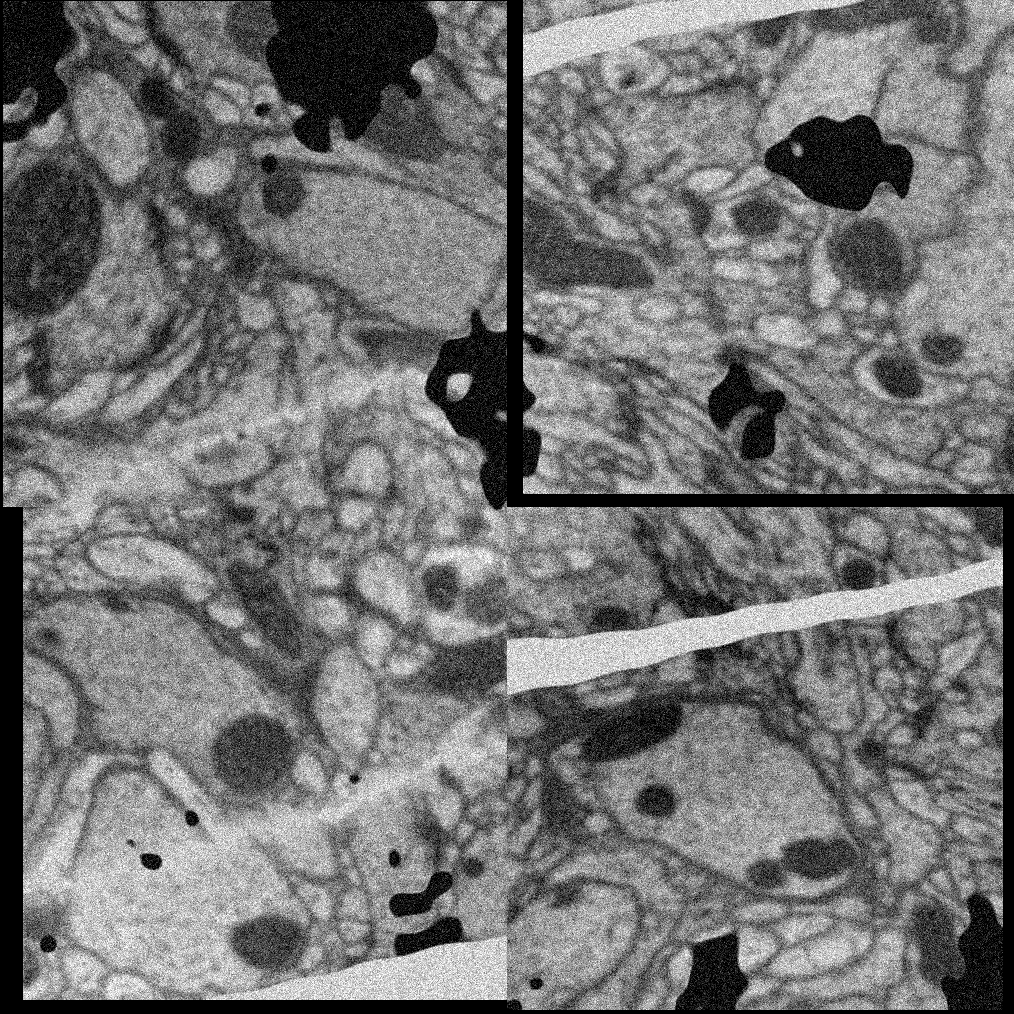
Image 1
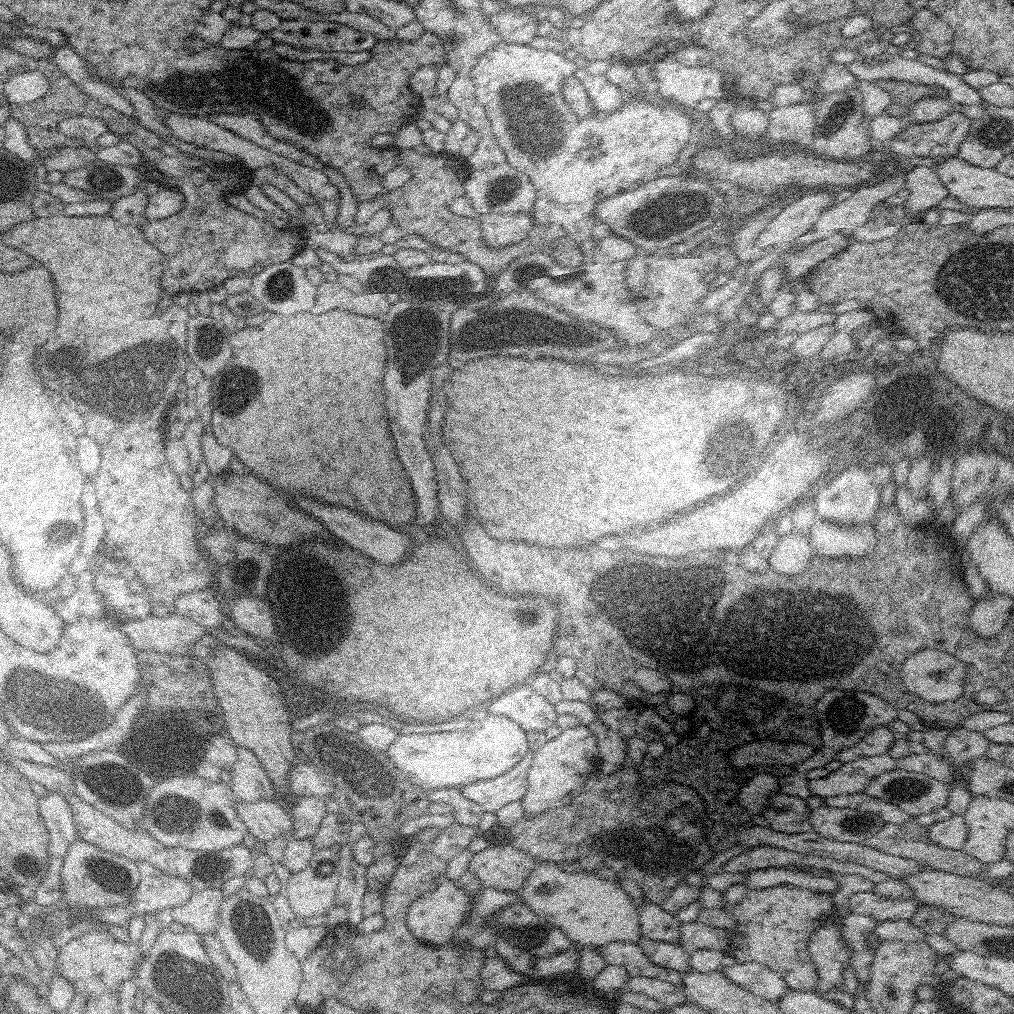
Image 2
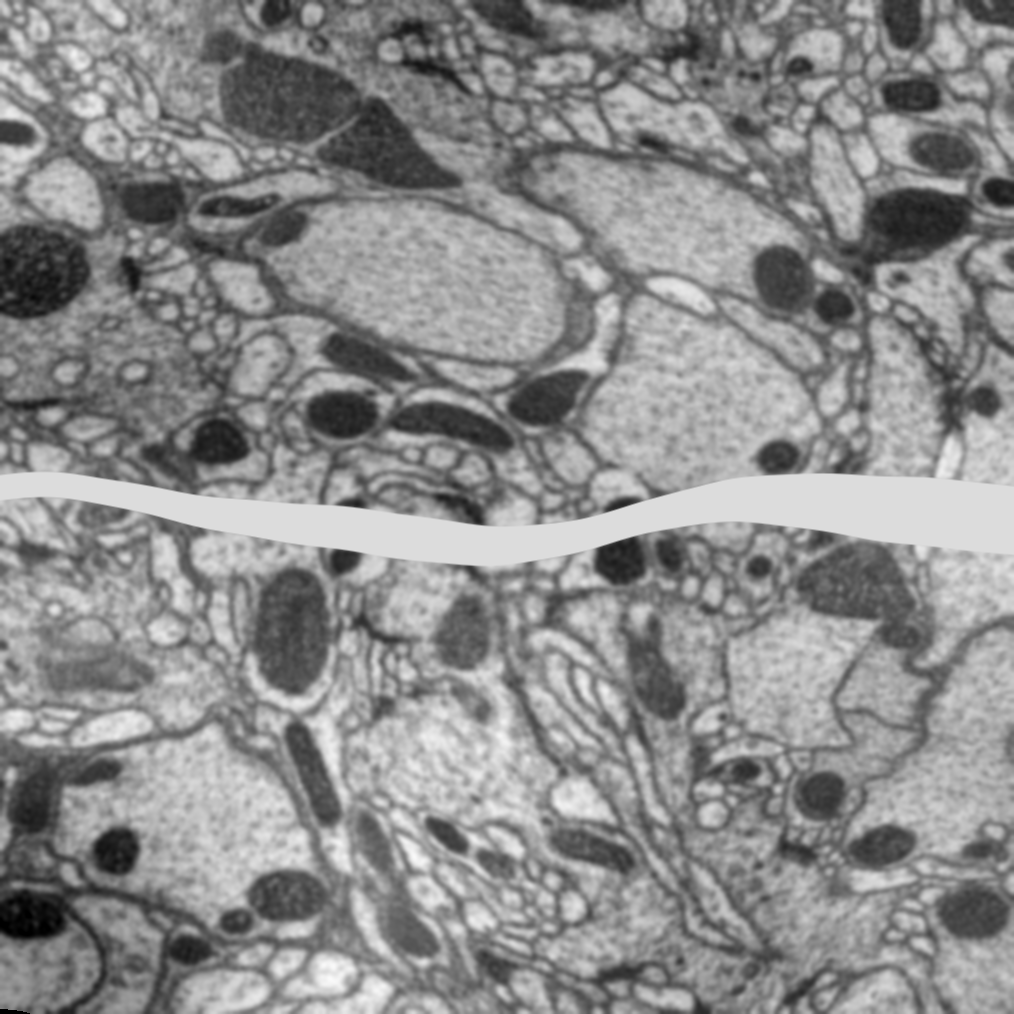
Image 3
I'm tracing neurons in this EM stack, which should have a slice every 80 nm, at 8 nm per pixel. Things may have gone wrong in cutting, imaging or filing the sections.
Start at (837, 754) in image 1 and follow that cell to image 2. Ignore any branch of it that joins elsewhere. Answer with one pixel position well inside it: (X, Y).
(517, 27)

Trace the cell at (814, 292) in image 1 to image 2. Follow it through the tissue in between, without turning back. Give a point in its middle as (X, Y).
(16, 142)

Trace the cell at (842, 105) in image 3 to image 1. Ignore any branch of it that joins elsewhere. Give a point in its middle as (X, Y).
(386, 582)

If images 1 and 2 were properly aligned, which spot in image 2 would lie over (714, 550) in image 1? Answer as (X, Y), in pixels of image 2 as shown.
(658, 105)

